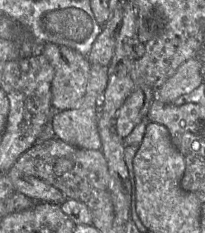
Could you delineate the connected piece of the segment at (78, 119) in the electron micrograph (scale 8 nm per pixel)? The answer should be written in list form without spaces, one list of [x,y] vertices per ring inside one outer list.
[[[91,65],[87,91],[80,105],[68,111],[57,111],[52,117],[55,137],[72,146],[101,150],[98,116],[108,84],[108,66]]]

